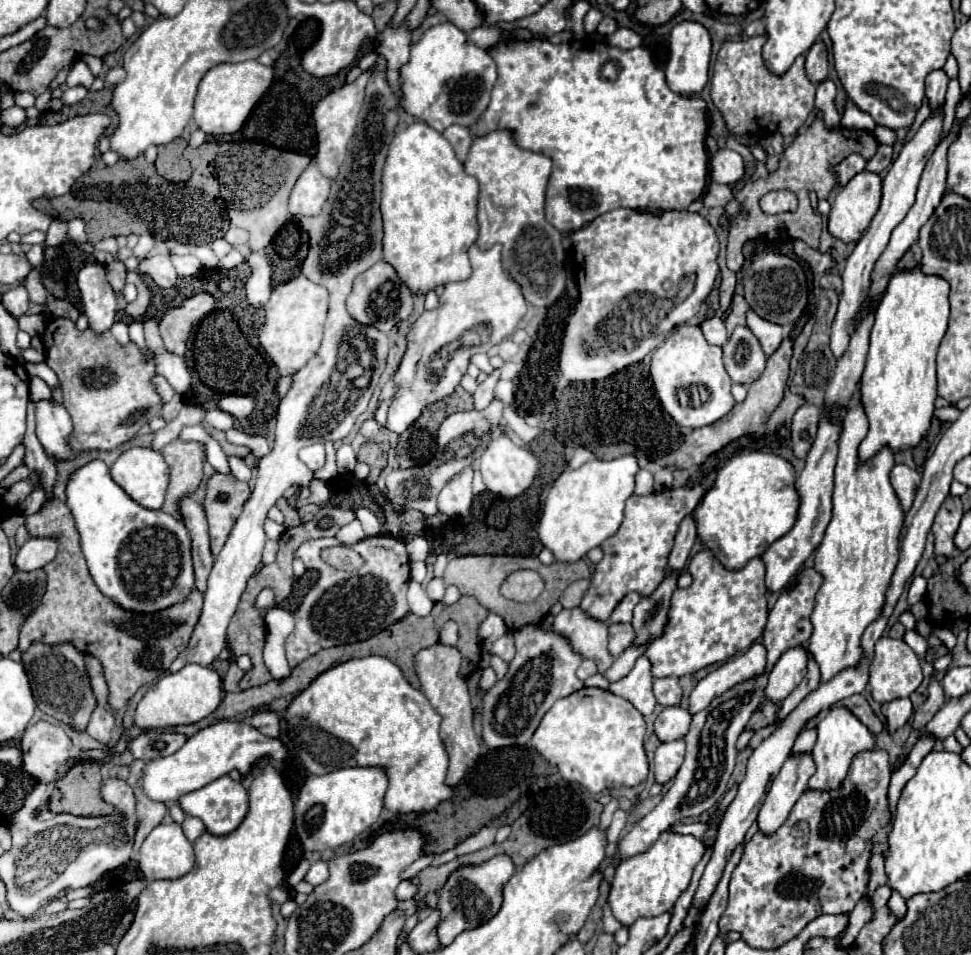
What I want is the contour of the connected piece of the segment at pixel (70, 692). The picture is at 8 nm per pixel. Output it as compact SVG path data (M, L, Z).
M35 641L21 655L21 661L25 663L25 671L29 675L29 685L37 707L43 713L55 717L57 721L71 725L75 731L85 731L89 717L97 705L85 671L85 655L77 651L71 643L47 645L43 641Z

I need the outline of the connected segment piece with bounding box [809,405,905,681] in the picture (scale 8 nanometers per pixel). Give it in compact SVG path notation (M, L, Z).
M863 405L849 407L839 437L833 515L815 553L815 571L821 573L823 585L811 615L813 635L809 639L809 651L819 663L821 681L829 681L845 667L859 665L861 635L865 627L879 617L885 591L889 589L891 575L899 561L899 533L905 513L889 483L889 473L895 465L893 451L883 447L871 459L859 461L857 449L867 429L869 421Z

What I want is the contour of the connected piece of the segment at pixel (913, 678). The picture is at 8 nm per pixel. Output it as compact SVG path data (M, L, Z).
M881 637L875 643L875 659L871 663L871 677L869 677L869 687L871 695L877 703L887 703L899 697L909 697L923 681L921 665L915 655L915 651L903 641L903 639L891 639L891 637Z

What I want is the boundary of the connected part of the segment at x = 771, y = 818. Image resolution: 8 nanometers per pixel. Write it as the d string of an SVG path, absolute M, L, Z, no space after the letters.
M791 753L779 775L773 779L765 803L759 811L757 823L765 835L775 833L787 819L791 807L807 789L807 781L815 773L811 753Z

